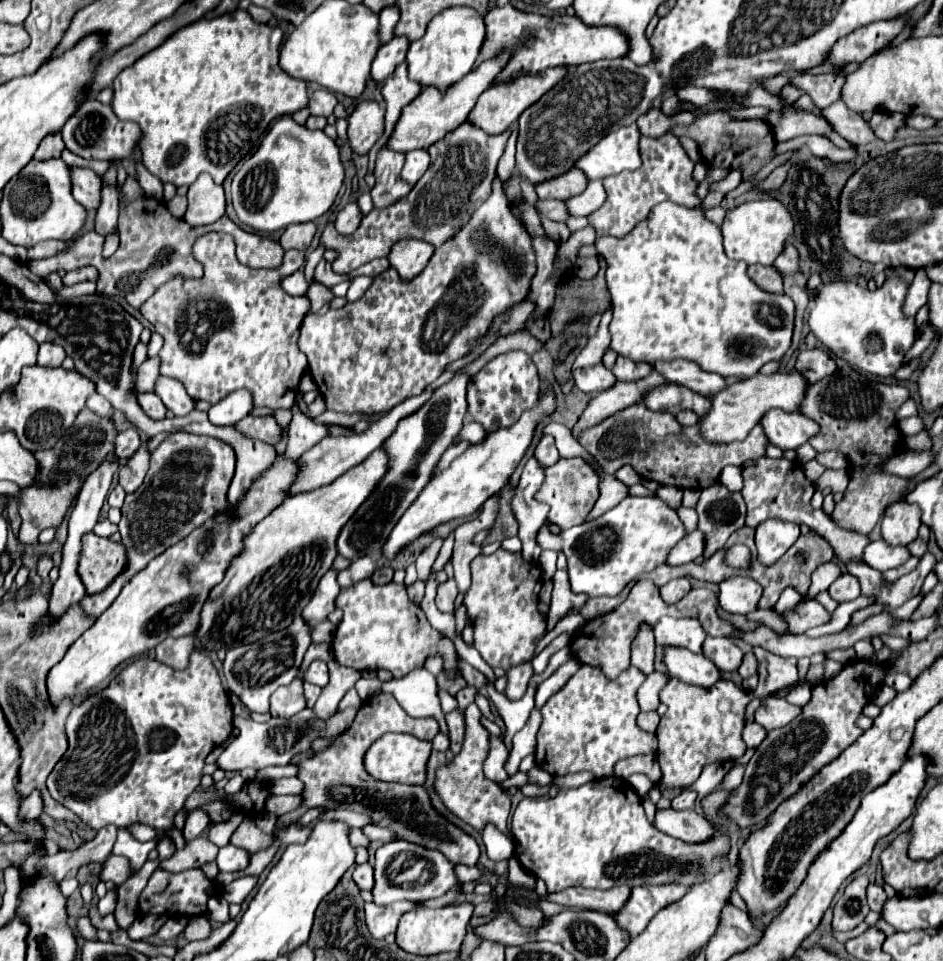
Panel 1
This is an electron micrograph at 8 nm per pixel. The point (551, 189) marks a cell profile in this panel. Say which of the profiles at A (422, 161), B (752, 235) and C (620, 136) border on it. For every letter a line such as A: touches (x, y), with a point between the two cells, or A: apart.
A: apart
B: apart
C: touches (583, 172)

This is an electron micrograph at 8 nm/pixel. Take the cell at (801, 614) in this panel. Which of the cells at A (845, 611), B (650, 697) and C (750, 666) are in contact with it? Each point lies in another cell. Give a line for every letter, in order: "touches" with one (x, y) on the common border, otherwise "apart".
A: touches (818, 625)
B: apart
C: apart

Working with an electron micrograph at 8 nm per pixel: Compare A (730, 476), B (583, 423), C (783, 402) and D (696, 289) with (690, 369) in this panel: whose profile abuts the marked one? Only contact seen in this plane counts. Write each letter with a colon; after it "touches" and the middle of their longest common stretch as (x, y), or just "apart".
A: apart
B: touches (661, 375)
C: touches (721, 390)
D: touches (695, 363)

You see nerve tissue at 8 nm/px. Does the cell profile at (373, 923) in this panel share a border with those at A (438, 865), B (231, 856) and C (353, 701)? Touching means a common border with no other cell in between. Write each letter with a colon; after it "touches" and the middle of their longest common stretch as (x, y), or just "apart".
A: touches (395, 901)
B: apart
C: apart

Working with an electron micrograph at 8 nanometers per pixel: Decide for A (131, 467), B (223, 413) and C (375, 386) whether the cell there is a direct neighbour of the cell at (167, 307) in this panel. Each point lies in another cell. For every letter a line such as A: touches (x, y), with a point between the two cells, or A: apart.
A: apart
B: touches (234, 391)
C: touches (299, 346)

